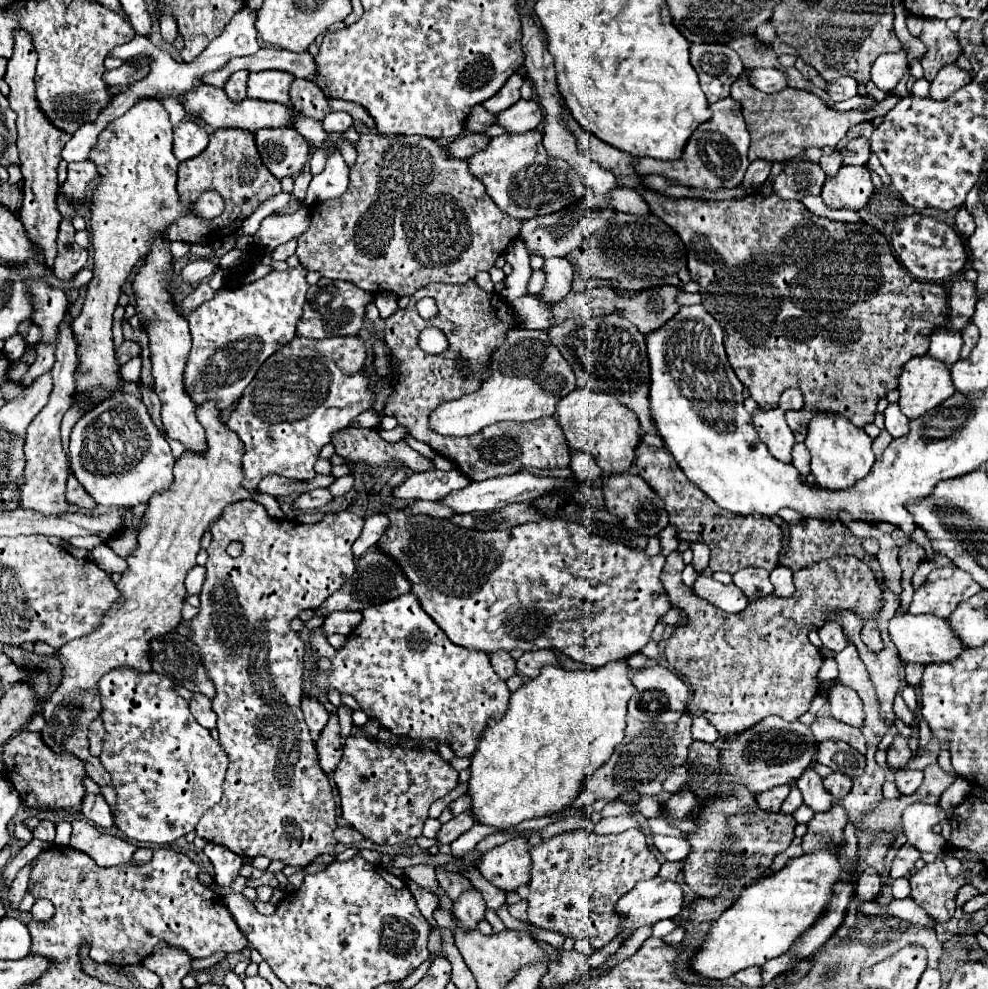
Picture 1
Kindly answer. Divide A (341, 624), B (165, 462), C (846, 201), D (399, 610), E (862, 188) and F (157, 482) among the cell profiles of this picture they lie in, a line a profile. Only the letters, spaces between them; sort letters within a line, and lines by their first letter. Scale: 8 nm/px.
A
B F
C E
D

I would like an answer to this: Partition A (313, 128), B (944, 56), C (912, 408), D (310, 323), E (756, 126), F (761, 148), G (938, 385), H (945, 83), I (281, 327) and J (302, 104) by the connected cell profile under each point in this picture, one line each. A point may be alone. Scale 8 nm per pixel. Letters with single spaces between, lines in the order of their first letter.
A
B
C G
D
E F
H
I
J

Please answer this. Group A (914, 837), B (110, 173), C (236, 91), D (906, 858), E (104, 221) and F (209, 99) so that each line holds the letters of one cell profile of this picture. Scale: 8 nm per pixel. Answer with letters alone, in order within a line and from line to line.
A
B E
C
D
F

